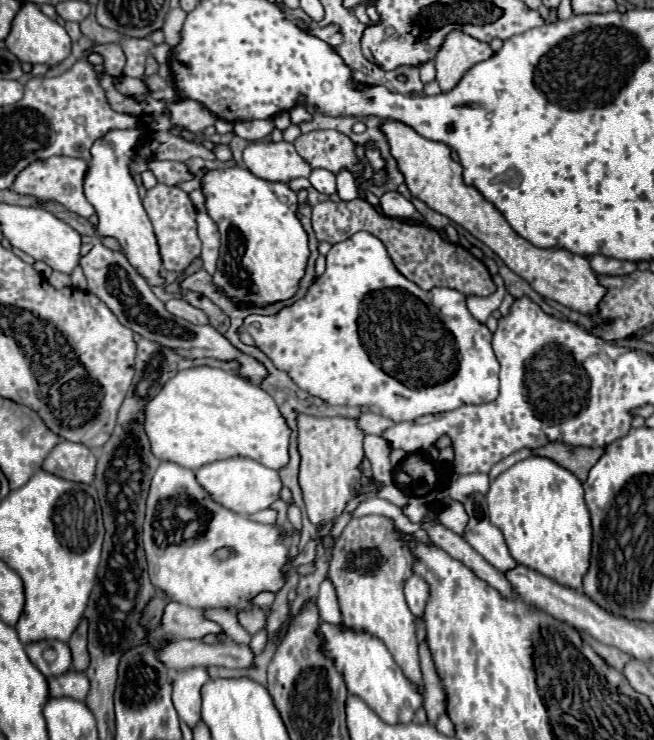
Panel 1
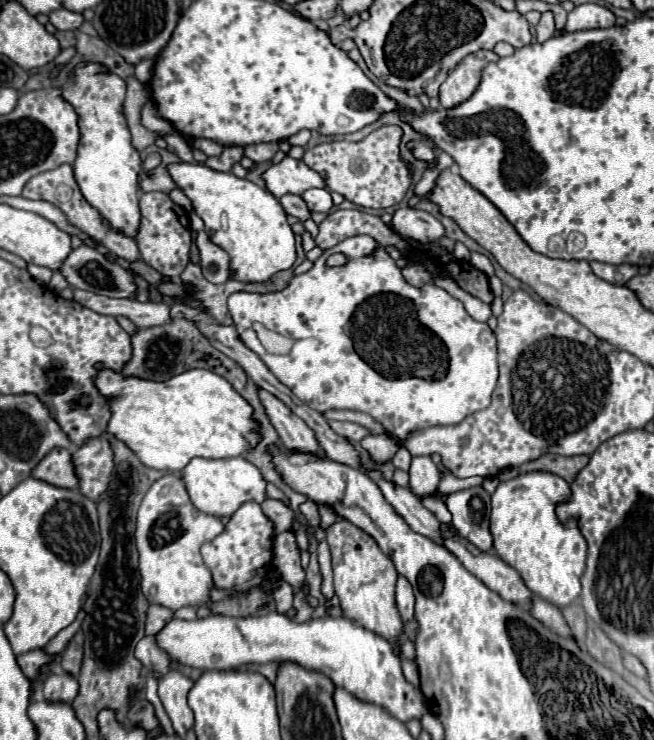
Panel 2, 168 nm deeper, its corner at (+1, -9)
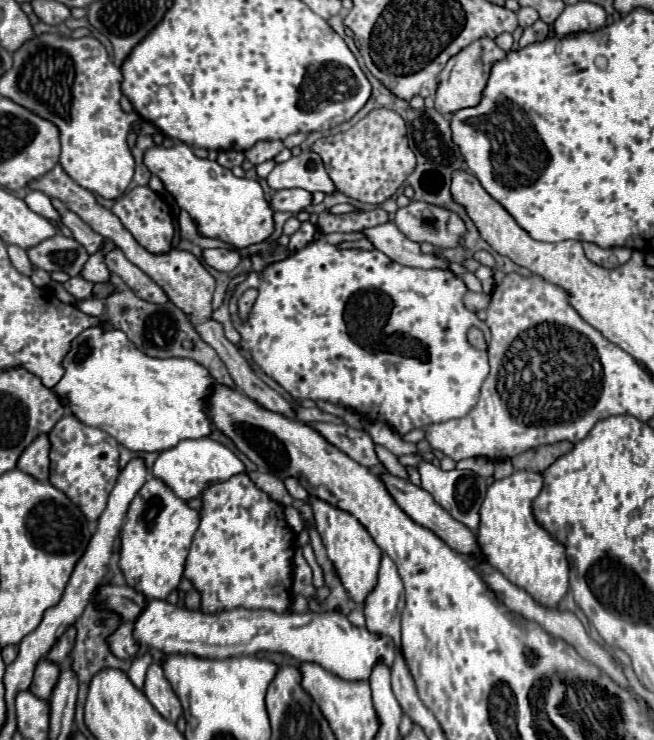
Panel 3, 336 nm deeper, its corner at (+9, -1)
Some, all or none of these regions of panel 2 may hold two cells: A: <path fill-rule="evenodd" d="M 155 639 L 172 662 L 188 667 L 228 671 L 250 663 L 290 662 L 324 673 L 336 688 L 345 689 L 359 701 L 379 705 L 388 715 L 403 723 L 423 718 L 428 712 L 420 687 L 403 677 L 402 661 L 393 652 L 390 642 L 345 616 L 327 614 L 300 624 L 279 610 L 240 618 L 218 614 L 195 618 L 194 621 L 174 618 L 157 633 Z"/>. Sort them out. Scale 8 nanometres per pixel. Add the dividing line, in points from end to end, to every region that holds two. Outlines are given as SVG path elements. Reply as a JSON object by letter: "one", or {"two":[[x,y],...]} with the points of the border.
{"A":"one"}

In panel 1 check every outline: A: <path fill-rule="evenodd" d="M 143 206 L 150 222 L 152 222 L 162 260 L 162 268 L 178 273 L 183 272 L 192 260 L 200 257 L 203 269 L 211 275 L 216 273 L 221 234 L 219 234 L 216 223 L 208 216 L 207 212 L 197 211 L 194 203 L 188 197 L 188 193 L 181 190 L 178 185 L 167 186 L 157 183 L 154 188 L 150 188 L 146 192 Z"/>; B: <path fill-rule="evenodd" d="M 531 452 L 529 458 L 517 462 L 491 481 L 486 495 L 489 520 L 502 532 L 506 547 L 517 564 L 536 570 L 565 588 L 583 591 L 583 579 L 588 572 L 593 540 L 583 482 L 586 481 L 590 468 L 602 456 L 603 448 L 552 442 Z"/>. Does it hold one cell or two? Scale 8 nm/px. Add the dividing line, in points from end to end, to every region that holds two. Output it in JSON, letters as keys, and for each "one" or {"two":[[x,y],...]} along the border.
{"A":{"two":[[197,211],[195,221],[197,236],[200,240],[200,256]]},"B":{"two":[[532,455],[535,454],[553,459],[571,471],[582,482]]}}

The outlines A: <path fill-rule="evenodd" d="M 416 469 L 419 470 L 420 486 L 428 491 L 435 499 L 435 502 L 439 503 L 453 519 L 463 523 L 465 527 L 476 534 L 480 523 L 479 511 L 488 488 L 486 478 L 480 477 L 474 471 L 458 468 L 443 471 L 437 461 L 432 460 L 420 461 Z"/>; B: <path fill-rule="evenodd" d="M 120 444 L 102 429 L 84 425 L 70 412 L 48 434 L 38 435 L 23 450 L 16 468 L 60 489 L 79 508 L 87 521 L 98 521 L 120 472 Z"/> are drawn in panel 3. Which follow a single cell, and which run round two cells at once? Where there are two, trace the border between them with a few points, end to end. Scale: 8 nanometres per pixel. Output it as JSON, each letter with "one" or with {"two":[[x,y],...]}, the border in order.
{"A":"one","B":{"two":[[48,434],[48,458],[48,481]]}}

